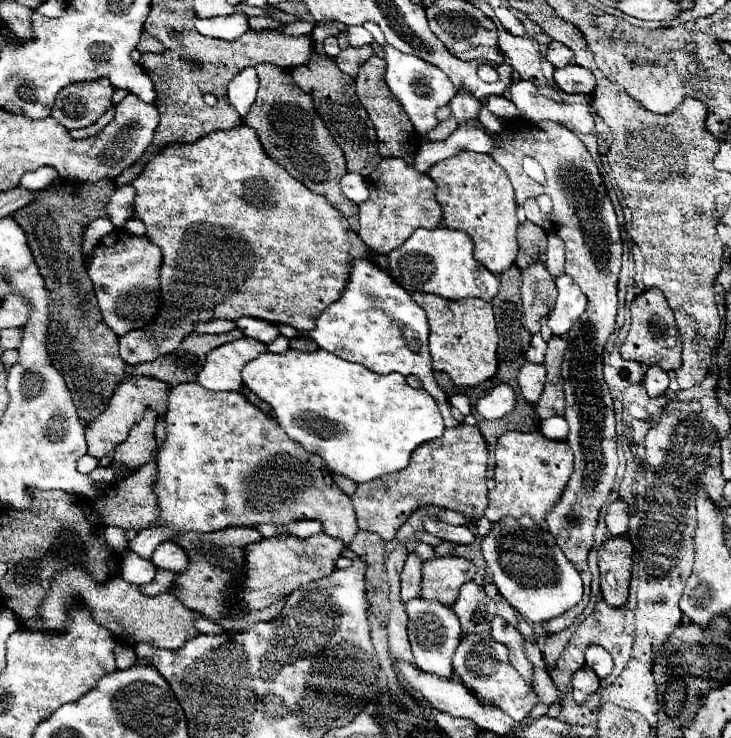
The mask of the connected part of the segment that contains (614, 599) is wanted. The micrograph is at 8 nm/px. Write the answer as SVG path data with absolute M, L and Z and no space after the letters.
M610 537L598 551L602 597L614 609L624 607L628 601L632 551L634 547L626 537Z

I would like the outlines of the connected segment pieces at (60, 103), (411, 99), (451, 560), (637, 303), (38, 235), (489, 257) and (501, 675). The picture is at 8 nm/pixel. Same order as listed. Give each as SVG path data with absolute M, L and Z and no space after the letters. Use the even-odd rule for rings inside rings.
M108 79L72 83L56 95L52 117L66 129L88 127L114 107L112 95L114 85Z
M388 43L382 45L382 51L384 51L384 57L386 57L386 83L388 83L388 87L392 89L396 99L402 103L402 107L408 113L414 129L420 135L426 135L428 131L432 131L438 125L438 119L434 115L436 109L440 105L448 105L450 99L456 93L452 81L436 65L428 65L428 61L414 57L414 55L404 55L404 53L396 51L394 47L390 47Z
M434 557L430 561L426 561L422 565L422 573L424 573L424 581L422 581L422 597L426 599L436 599L444 605L452 605L458 597L458 589L466 583L466 581L472 581L474 575L476 575L476 565L468 559L462 559L462 557Z
M646 289L642 295L638 295L632 301L630 307L632 313L632 325L628 331L628 337L624 345L620 347L622 359L638 361L644 367L660 367L664 371L676 371L682 367L682 357L680 357L680 335L678 327L674 323L674 313L666 303L666 297L660 289Z
M62 179L62 183L54 189L36 191L34 199L12 215L26 231L30 251L52 293L54 303L50 303L50 317L54 317L54 325L50 331L50 353L56 369L64 375L68 387L72 389L82 423L94 421L100 411L106 409L114 387L122 383L126 373L126 363L118 353L118 335L100 315L82 253L82 239L88 223L98 217L108 217L106 205L114 191L116 185L112 179L96 183ZM80 289L88 295L86 301L80 299Z
M464 151L450 159L438 161L430 167L428 175L438 187L436 199L442 205L446 227L462 229L468 233L474 241L474 259L498 277L514 263L518 253L518 217L514 189L504 169L490 155Z
M464 635L456 655L454 655L454 673L466 685L466 689L486 705L496 705L508 713L514 721L528 717L532 707L538 703L536 693L522 679L522 675L508 663L508 649L498 641L490 641L486 635Z

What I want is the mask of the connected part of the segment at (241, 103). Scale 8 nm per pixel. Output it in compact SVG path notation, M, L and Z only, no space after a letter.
M246 67L228 83L228 99L238 109L242 119L248 115L256 91L258 91L258 77L254 67Z

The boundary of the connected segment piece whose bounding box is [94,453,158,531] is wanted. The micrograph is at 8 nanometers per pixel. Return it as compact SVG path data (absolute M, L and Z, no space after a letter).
M156 453L152 455L152 459L142 465L136 473L132 473L130 477L126 477L122 483L116 483L110 487L110 493L104 499L96 499L94 501L94 509L102 515L104 525L114 525L114 527L122 527L122 529L144 529L150 523L156 521L158 517L158 503L156 497L152 493L152 483L156 477L156 463L154 463Z

